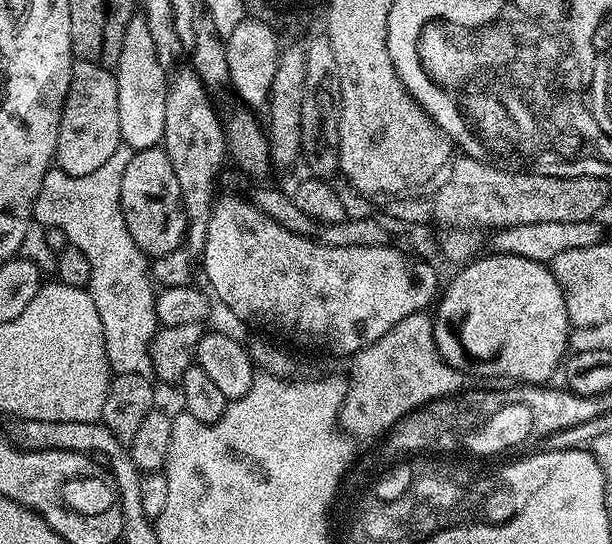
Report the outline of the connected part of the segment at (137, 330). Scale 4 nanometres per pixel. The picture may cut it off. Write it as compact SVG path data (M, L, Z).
M123 144L115 152L115 156L111 156L111 160L103 164L103 168L87 176L71 176L59 168L50 168L43 176L39 196L33 205L33 216L45 228L61 228L68 245L79 248L79 252L83 252L83 256L91 260L91 280L87 289L95 300L95 308L99 308L110 371L113 374L138 374L149 378L153 373L149 346L159 329L155 312L155 283L151 277L150 259L137 247L135 240L131 240L131 232L127 232L127 220L123 220L121 211L121 181L133 153L135 152L130 146Z

